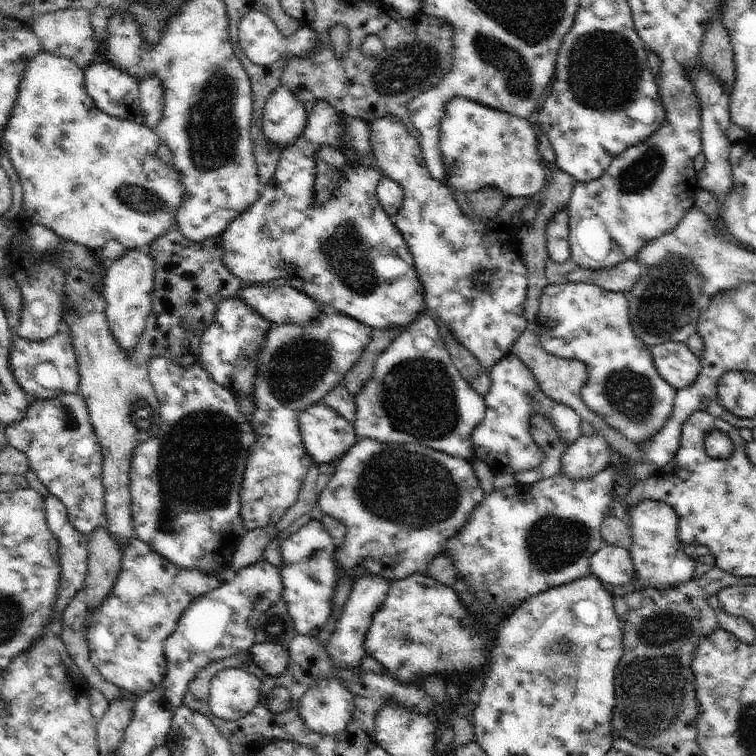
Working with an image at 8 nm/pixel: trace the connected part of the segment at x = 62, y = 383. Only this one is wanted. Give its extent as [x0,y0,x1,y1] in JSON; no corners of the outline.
[8,326,80,400]

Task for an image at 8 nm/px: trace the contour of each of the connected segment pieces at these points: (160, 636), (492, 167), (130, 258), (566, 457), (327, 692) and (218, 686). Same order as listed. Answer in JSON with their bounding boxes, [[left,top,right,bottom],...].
[[86,536,224,697],[439,98,550,198],[103,248,155,354],[560,433,613,480],[298,680,354,735],[210,668,264,720]]

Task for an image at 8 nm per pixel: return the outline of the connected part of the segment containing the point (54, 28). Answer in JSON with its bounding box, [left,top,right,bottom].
[31,9,96,70]

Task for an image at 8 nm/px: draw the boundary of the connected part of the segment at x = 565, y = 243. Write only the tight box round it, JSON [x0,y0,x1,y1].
[546,208,571,264]

